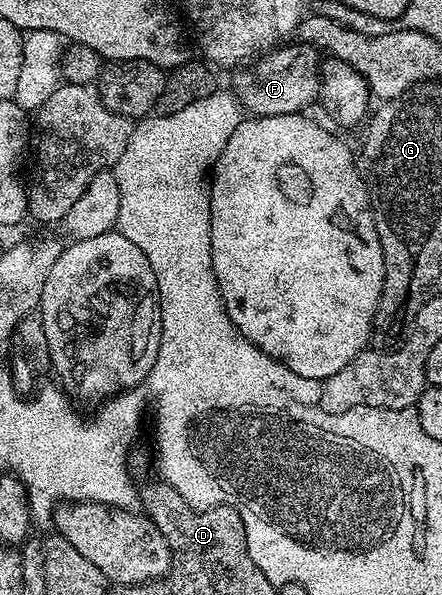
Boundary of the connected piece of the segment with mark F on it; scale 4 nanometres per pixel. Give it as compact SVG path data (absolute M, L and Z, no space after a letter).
M293 44L278 45L256 60L232 71L231 93L237 97L242 111L258 118L287 116L308 111L308 106L318 101L322 86L322 75L319 73L319 63L317 64L319 50L312 45L289 45Z

